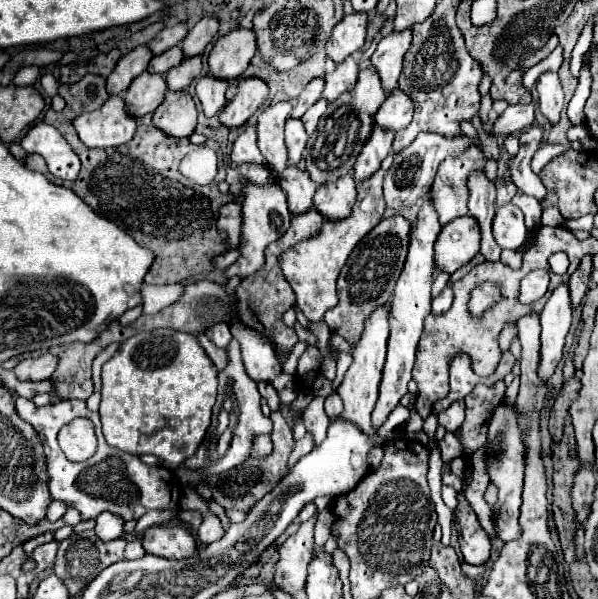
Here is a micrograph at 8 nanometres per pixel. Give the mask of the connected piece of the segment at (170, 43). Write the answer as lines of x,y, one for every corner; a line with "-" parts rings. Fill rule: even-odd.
177,23
175,27
165,27
163,31
157,33
157,37
149,43
149,49
153,55
161,55
165,53
167,49
175,47
175,45
181,45
181,41
185,39
187,35
187,25
185,23

